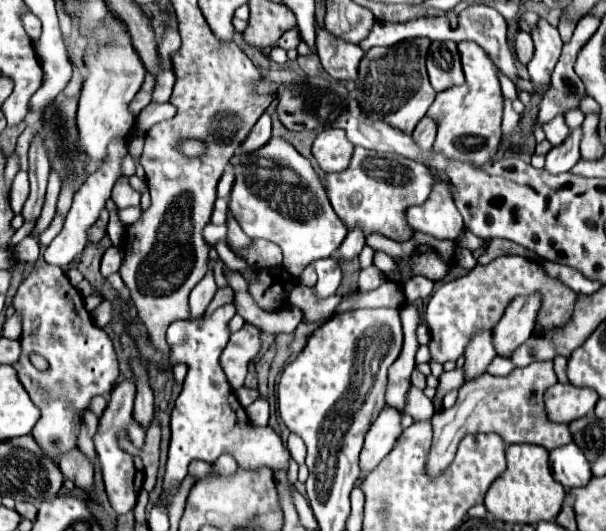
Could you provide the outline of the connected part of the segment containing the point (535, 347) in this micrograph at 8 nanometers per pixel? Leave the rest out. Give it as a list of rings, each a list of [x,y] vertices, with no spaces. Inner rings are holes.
[[[530,336],[522,346],[518,346],[518,350],[514,350],[510,360],[516,366],[528,366],[528,364],[532,364],[536,360],[550,360],[554,356],[556,356],[554,346],[546,338]]]

